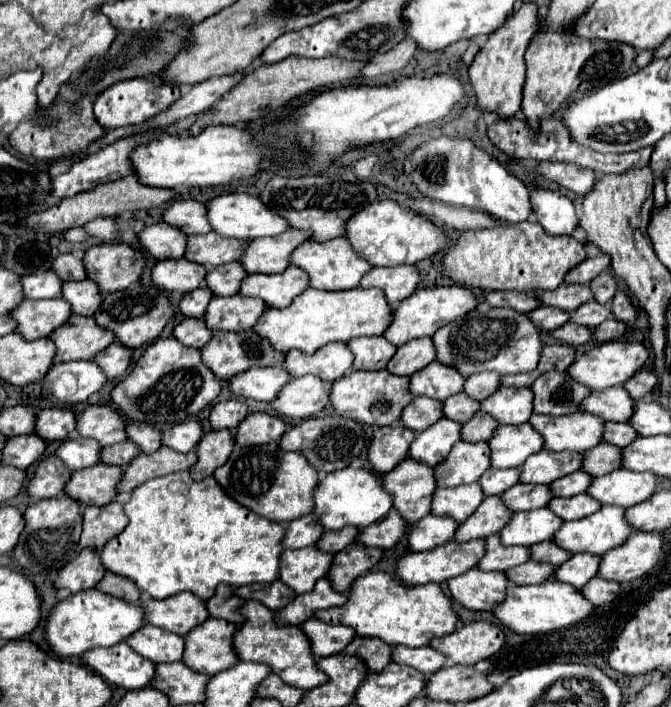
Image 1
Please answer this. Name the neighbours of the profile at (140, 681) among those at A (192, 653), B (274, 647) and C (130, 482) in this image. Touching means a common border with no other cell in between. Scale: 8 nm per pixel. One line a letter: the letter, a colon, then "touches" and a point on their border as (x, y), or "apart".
A: apart
B: apart
C: apart

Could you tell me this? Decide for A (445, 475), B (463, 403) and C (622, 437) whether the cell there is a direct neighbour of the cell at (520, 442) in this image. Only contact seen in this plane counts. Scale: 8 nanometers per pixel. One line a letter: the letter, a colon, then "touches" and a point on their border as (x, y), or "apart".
A: touches (489, 452)
B: apart
C: apart

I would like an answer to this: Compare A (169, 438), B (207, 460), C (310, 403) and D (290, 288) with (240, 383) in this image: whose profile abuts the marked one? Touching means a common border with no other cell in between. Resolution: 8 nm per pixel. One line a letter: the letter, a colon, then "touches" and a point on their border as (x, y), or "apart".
A: apart
B: apart
C: touches (280, 389)
D: apart

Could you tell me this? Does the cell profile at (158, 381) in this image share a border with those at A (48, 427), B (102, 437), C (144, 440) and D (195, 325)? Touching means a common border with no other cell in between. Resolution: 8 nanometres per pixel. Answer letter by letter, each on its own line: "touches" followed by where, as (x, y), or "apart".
A: apart
B: touches (118, 413)
C: touches (145, 423)
D: touches (184, 344)

